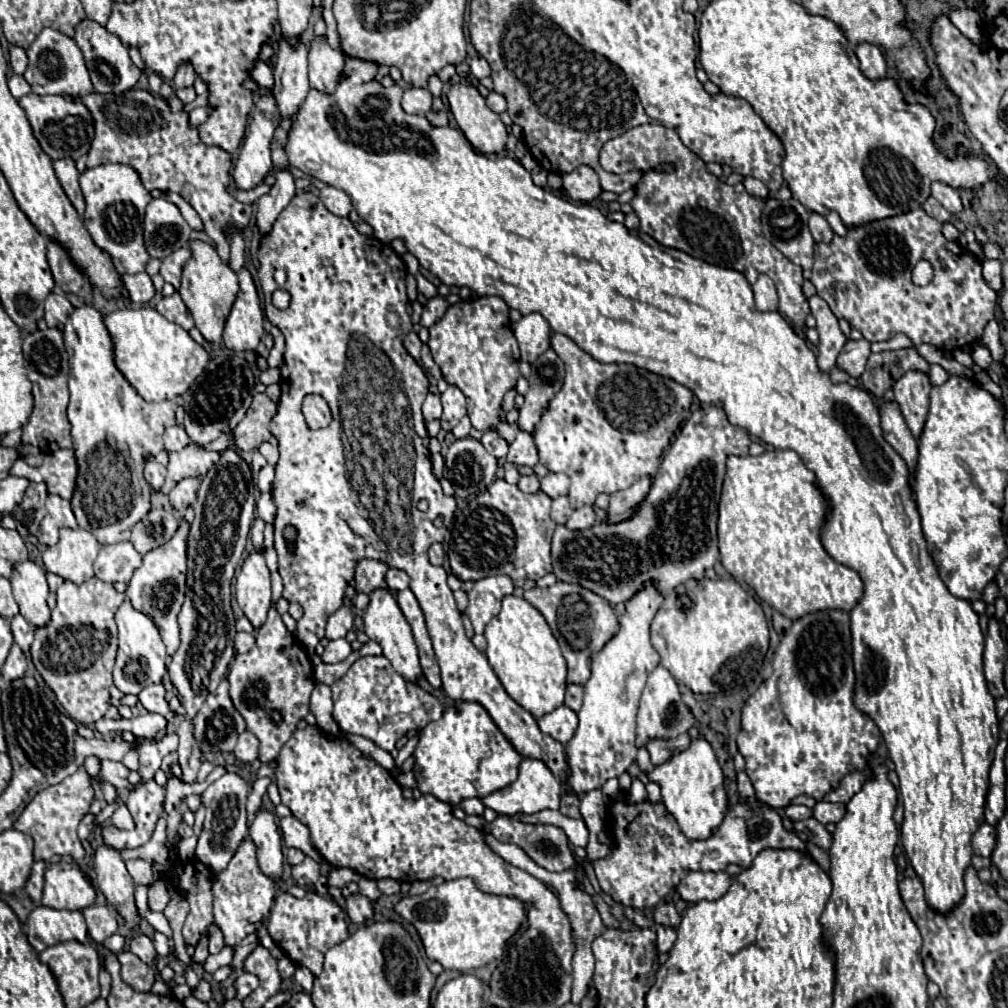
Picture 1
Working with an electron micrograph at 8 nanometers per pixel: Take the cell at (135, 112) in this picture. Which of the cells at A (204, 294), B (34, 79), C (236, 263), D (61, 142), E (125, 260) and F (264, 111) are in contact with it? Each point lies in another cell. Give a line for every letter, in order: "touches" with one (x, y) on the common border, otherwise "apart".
A: touches (218, 255)
B: touches (81, 95)
C: touches (230, 241)
D: touches (90, 116)
E: touches (128, 166)
F: touches (231, 171)

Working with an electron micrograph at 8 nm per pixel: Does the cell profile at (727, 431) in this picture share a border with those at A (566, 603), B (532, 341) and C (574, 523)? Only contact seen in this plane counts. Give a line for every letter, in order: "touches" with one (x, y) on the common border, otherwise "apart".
A: touches (588, 590)
B: apart
C: touches (580, 530)

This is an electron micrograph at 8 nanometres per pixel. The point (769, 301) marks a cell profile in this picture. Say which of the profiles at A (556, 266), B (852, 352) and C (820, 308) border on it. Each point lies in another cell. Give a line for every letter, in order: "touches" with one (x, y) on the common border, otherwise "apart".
A: touches (755, 306)
B: apart
C: apart

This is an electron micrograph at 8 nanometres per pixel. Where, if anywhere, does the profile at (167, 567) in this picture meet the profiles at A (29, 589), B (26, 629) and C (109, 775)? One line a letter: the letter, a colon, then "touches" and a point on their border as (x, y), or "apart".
A: apart
B: apart
C: apart

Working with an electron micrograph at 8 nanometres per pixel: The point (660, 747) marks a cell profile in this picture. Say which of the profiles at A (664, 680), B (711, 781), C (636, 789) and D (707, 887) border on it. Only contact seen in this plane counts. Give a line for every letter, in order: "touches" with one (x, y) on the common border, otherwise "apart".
A: touches (664, 738)
B: touches (673, 754)
C: apart
D: apart

